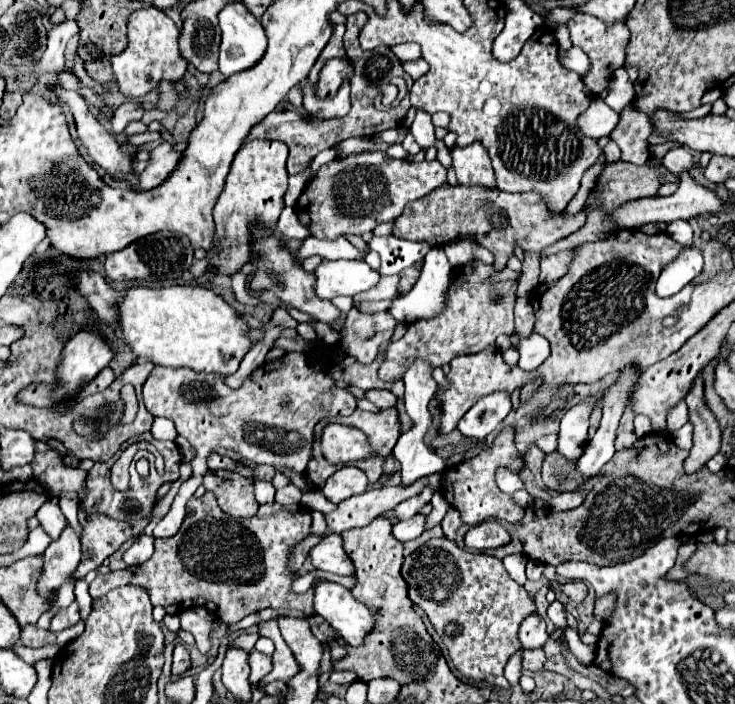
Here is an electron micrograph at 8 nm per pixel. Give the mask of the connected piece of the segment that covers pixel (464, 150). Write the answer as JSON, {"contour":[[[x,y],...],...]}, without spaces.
{"contour":[[[472,142],[472,146],[452,146],[450,156],[460,184],[480,184],[490,188],[496,186],[488,150],[484,150],[480,142]]]}

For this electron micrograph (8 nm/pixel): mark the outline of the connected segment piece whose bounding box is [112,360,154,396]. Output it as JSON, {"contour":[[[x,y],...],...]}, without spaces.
{"contour":[[[138,360],[138,362],[134,362],[128,370],[124,370],[124,372],[114,380],[112,386],[124,386],[124,384],[130,382],[130,384],[134,384],[136,394],[140,396],[140,394],[142,394],[142,384],[146,382],[146,378],[148,378],[148,374],[152,372],[152,368],[154,368],[152,362],[142,362],[142,360]]]}

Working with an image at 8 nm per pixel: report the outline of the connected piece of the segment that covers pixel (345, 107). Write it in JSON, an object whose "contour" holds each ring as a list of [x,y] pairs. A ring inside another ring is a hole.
{"contour":[[[344,82],[344,86],[338,90],[338,94],[334,98],[328,100],[318,100],[314,98],[312,90],[304,92],[304,112],[312,118],[338,118],[338,116],[346,116],[350,110],[350,86],[348,82]]]}

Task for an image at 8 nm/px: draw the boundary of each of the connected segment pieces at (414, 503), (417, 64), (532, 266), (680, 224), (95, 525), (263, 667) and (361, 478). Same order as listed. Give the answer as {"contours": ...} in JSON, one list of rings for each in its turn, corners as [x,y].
{"contours":[[[[424,488],[418,496],[414,496],[414,498],[410,498],[410,500],[404,500],[404,502],[400,502],[392,512],[394,512],[394,516],[396,516],[396,520],[408,520],[408,518],[412,518],[424,504],[428,504],[430,502],[430,498],[432,498],[432,494],[434,494],[434,490],[432,488]]],[[[418,58],[418,60],[410,60],[410,62],[404,62],[402,66],[404,66],[404,70],[406,70],[414,80],[420,78],[420,76],[424,76],[424,72],[428,70],[428,62],[424,62],[422,58]]],[[[524,254],[522,274],[518,278],[518,296],[528,296],[540,282],[538,282],[538,254]]],[[[686,220],[670,222],[666,226],[666,232],[668,232],[668,236],[672,236],[676,242],[680,242],[684,246],[690,246],[690,242],[692,242],[692,226]]],[[[98,514],[98,516],[90,516],[90,518],[88,518],[88,524],[86,524],[84,530],[82,530],[82,550],[84,550],[84,558],[82,558],[80,566],[76,568],[76,578],[82,578],[82,576],[86,576],[90,570],[96,570],[96,568],[102,564],[102,560],[106,560],[114,550],[118,550],[128,538],[140,536],[140,534],[144,532],[146,524],[148,524],[148,520],[136,520],[136,522],[134,522],[134,528],[132,528],[132,524],[116,522],[116,520],[110,520],[110,518],[106,518],[106,516],[100,516],[100,514]]],[[[256,648],[250,651],[250,682],[252,682],[252,686],[256,686],[256,682],[260,680],[260,678],[264,678],[270,670],[272,670],[272,658],[270,656],[266,656],[266,654],[260,654]]],[[[344,466],[344,468],[336,470],[328,478],[328,482],[324,484],[322,492],[330,502],[338,504],[338,502],[342,502],[342,500],[346,500],[350,496],[366,492],[366,486],[368,486],[368,478],[360,468]]]]}

